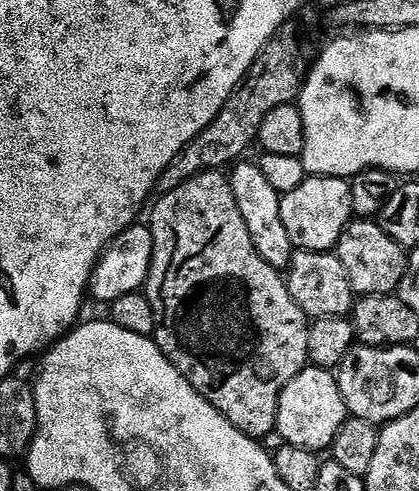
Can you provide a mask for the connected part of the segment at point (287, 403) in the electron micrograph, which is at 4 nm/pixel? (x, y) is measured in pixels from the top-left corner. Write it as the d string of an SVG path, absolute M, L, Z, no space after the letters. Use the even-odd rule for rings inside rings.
M309 364L298 376L294 376L294 380L290 380L290 384L286 384L282 392L275 433L281 434L287 445L323 452L331 447L334 436L338 436L338 428L342 428L349 417L337 375L333 371L323 370L321 366Z

